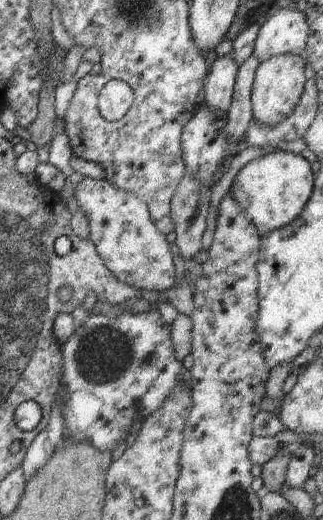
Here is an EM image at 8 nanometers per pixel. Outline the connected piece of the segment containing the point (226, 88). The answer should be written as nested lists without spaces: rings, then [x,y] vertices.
[[[228,54],[214,61],[210,75],[205,79],[204,105],[210,108],[218,119],[222,120],[229,110],[237,71],[236,62]]]

